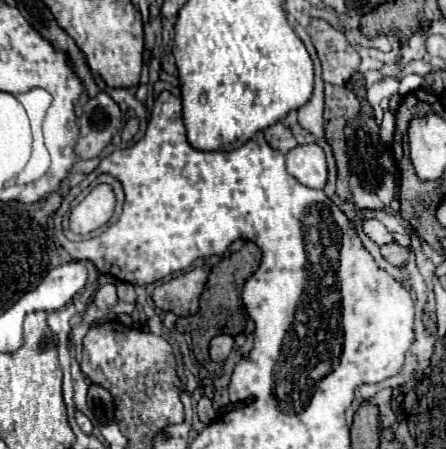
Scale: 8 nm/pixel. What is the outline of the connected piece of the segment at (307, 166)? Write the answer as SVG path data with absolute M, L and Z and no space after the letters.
M316 143L298 145L286 155L288 173L302 185L312 189L324 189L326 185L326 159Z

